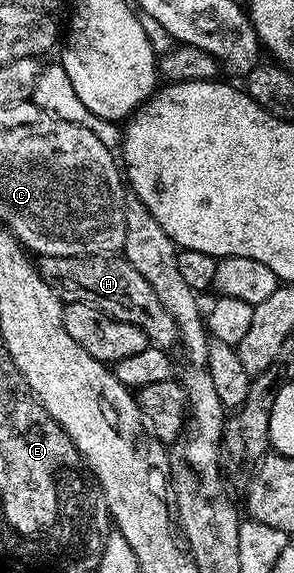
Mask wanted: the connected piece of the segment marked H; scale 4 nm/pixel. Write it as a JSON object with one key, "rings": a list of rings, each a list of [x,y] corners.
{"rings":[[[125,256],[44,257],[37,262],[37,266],[38,274],[42,276],[44,283],[48,283],[48,287],[52,287],[52,291],[66,305],[88,303],[92,307],[104,311],[104,315],[108,315],[112,319],[132,323],[145,331],[147,342],[155,349],[170,351],[173,350],[173,345],[179,344],[176,319],[172,315],[168,315],[168,307],[164,307],[164,303],[160,303],[160,298],[156,296],[156,291],[152,291],[152,283],[148,283],[148,279],[144,279],[144,275],[140,275],[140,271],[136,271],[136,267],[132,267],[132,263],[128,263]]]}

